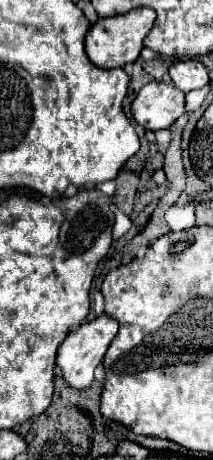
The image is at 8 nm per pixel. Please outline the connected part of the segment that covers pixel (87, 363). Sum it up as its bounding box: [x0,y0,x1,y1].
[57,316,117,390]

